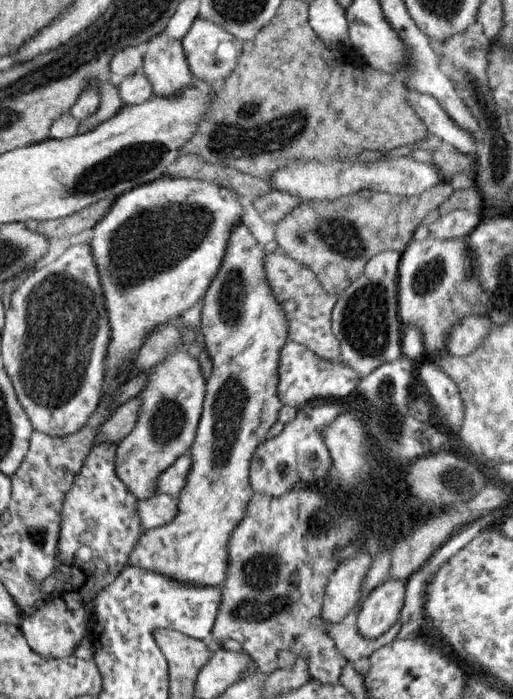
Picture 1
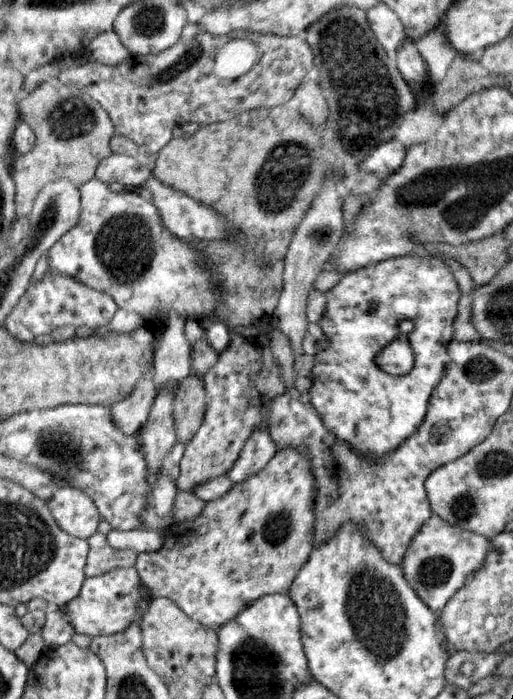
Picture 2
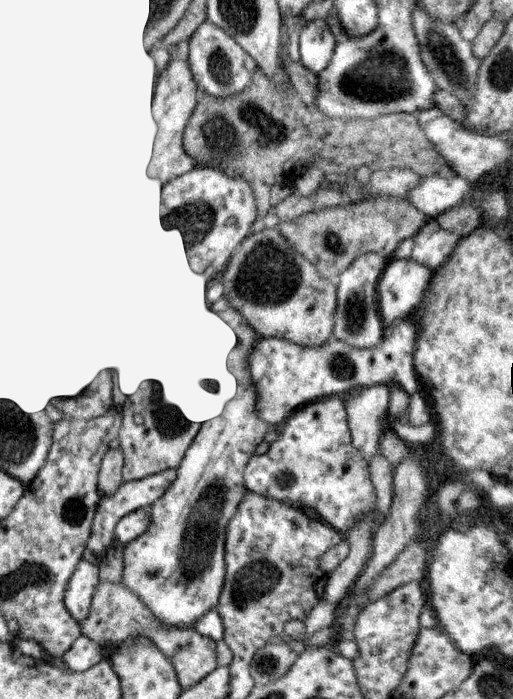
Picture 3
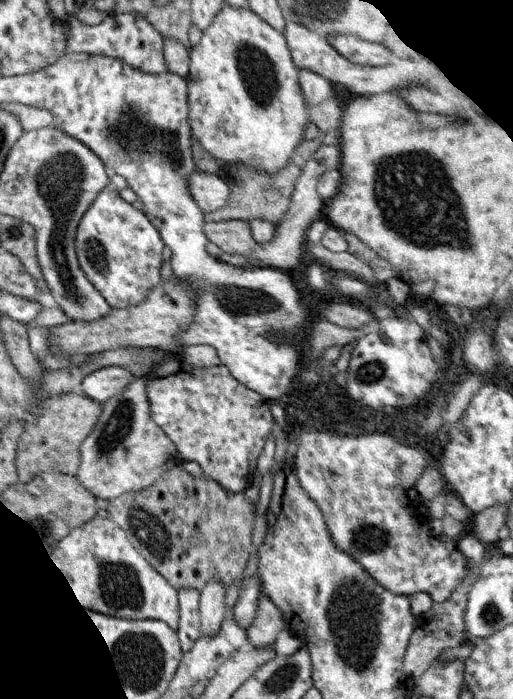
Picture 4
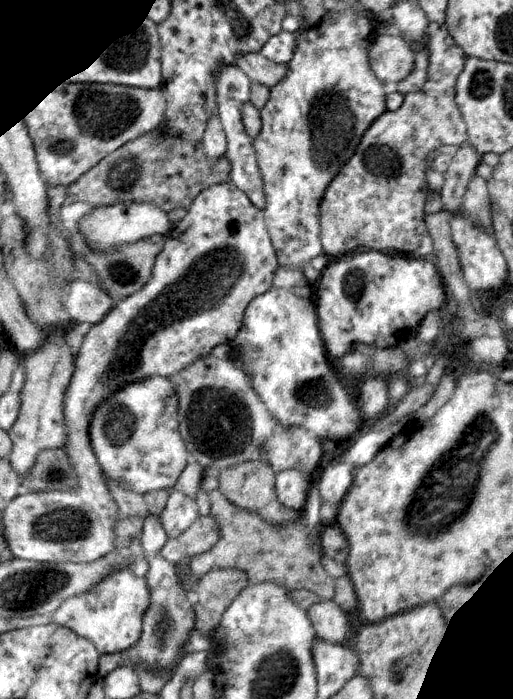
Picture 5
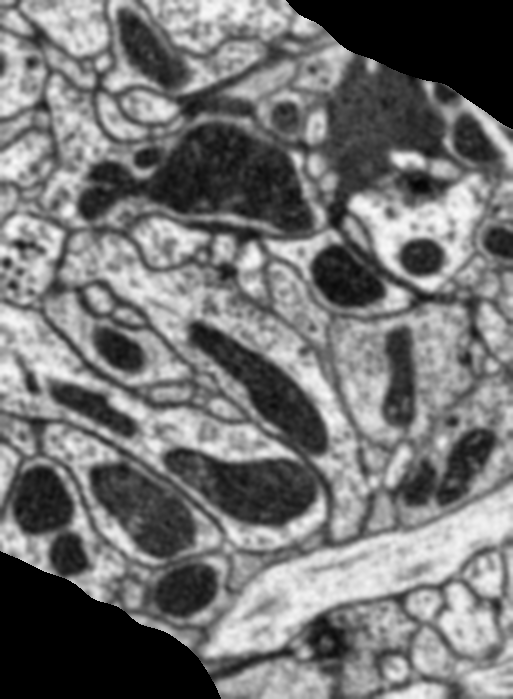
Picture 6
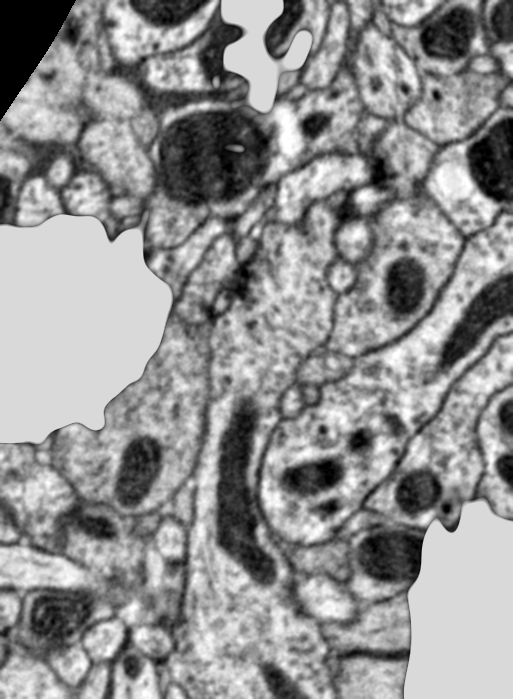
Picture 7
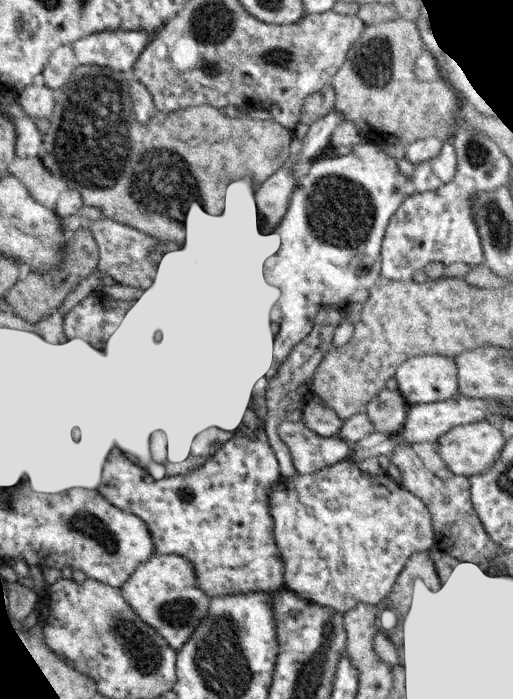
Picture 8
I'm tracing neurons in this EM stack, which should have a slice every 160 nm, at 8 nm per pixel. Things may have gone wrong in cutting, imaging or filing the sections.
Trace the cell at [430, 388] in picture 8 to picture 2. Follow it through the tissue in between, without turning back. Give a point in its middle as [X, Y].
[129, 416]

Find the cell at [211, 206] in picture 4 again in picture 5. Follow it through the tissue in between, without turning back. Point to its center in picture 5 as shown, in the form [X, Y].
[203, 534]

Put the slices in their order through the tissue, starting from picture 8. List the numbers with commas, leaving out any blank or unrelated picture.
8, 2, 7, 6, 1, 3, 5, 4

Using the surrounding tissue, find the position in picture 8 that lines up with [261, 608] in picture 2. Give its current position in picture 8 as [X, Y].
[317, 597]

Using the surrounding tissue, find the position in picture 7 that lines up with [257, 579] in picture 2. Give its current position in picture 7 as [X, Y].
[439, 214]

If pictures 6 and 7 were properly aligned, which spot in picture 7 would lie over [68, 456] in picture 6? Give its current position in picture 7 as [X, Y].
[481, 394]

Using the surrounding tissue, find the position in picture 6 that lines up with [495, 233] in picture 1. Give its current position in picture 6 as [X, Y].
[486, 228]

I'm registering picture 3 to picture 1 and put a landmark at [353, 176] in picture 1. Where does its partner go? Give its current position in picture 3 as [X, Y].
[339, 179]

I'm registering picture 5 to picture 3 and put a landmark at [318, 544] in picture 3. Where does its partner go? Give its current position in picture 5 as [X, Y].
[418, 236]

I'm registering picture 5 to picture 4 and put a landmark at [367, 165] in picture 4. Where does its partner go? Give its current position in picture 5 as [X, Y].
[381, 544]

